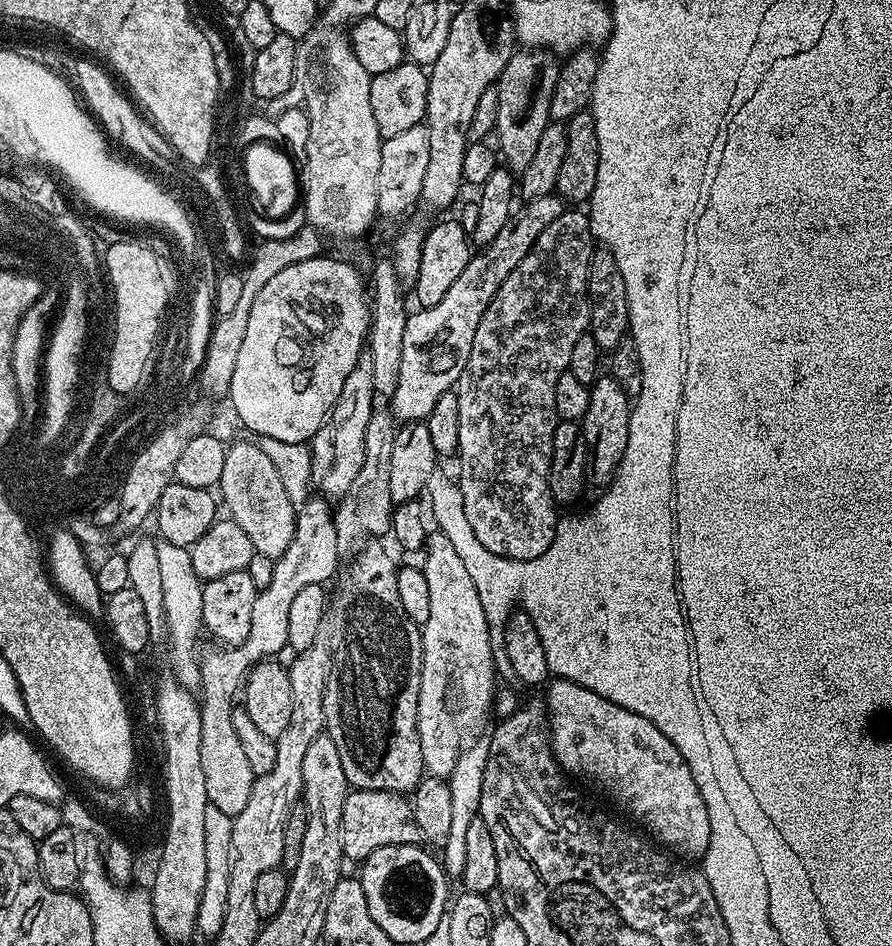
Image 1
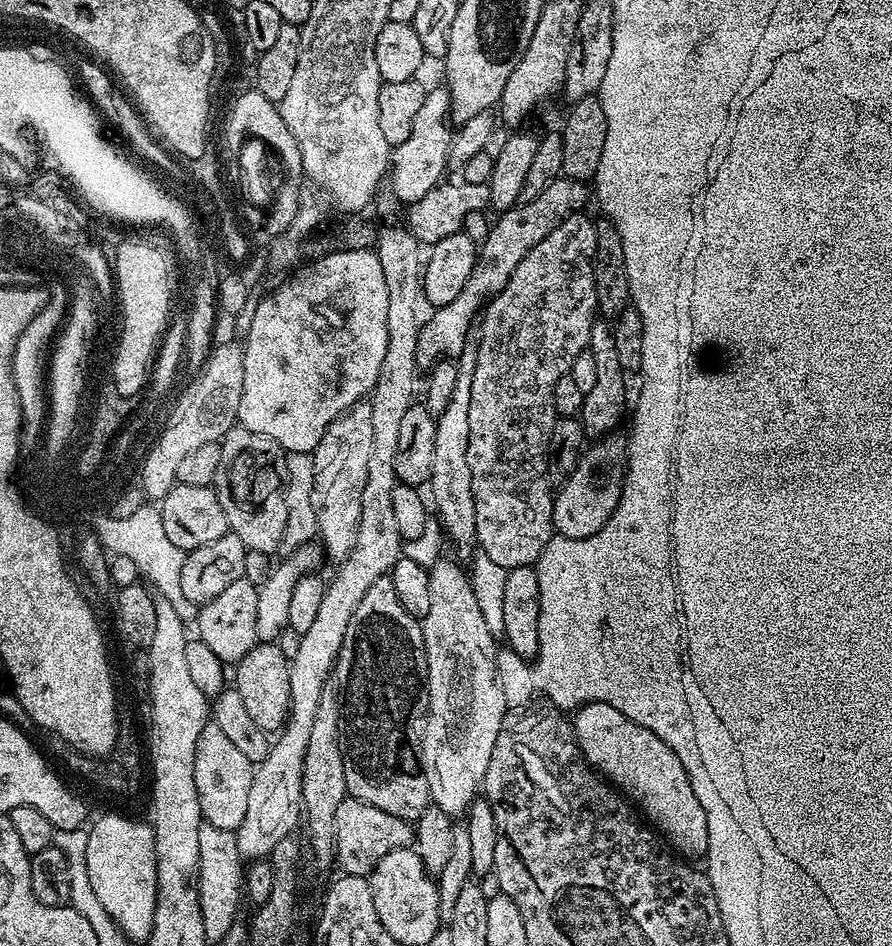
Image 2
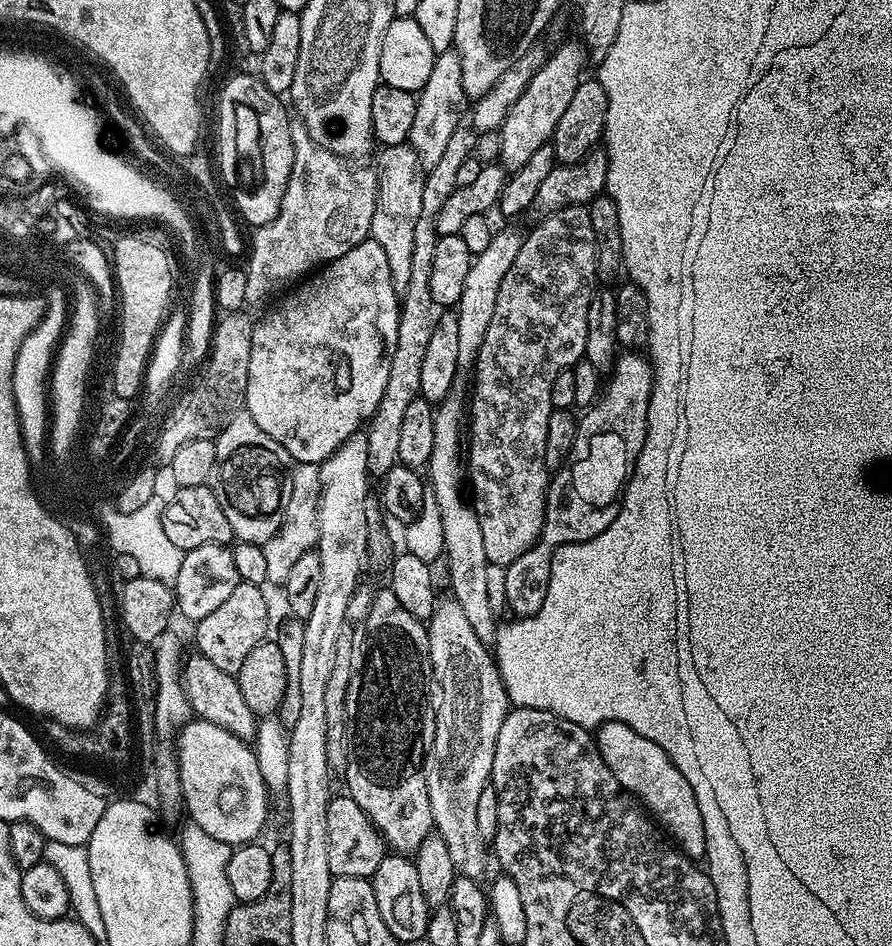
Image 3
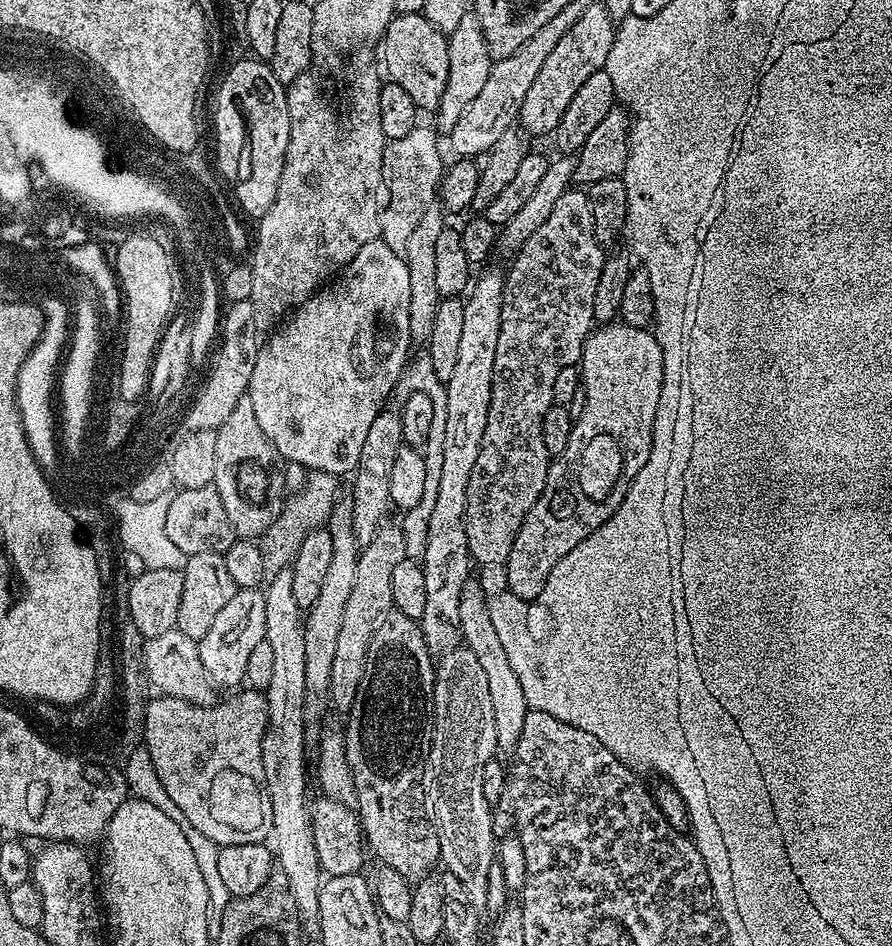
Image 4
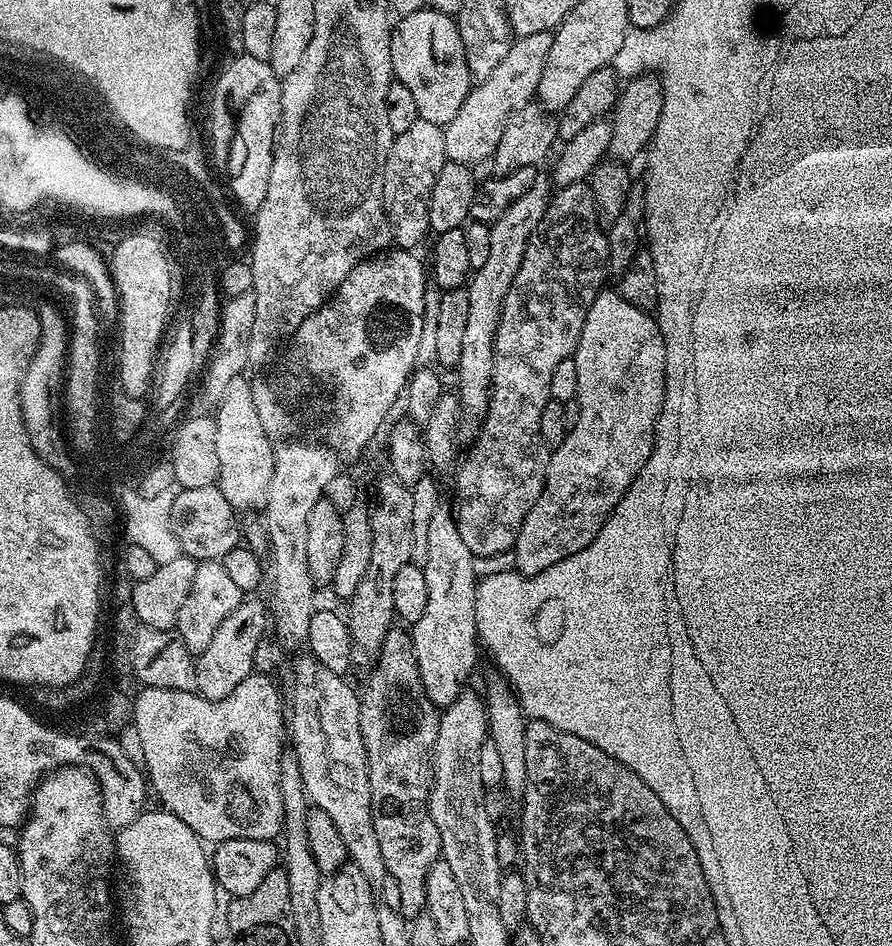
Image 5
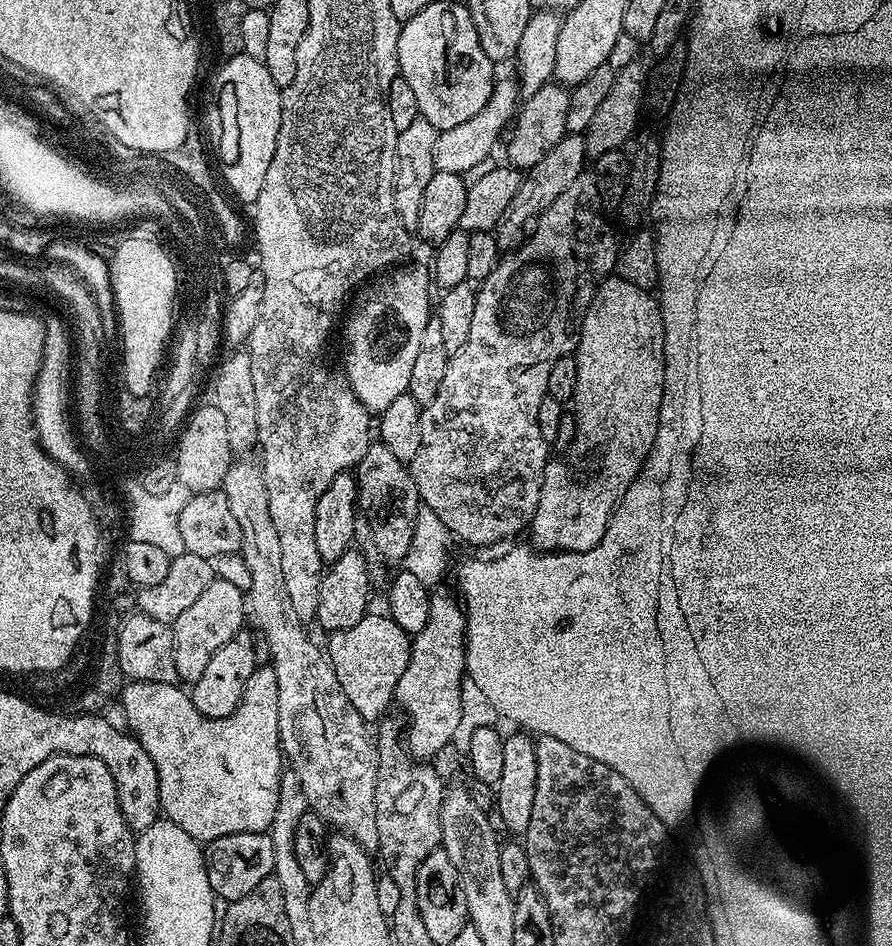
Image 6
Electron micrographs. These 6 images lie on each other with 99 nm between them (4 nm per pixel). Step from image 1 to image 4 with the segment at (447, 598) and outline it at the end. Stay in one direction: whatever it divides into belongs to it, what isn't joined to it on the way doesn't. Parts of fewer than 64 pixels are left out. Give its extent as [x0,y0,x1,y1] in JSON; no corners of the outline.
[424,646,498,906]

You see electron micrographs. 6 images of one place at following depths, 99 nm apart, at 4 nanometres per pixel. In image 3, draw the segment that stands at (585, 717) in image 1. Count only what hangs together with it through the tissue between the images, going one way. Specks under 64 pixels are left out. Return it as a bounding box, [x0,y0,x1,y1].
[594,720,706,858]

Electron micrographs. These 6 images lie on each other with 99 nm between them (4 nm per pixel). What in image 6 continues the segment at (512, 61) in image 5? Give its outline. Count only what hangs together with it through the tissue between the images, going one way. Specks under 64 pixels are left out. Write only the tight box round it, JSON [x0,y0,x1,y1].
[434,79,521,174]

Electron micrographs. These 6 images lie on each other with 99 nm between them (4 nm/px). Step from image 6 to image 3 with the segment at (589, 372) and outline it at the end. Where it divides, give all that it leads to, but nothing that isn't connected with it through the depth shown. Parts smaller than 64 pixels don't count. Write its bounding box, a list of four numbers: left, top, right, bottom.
[503,350,652,617]

